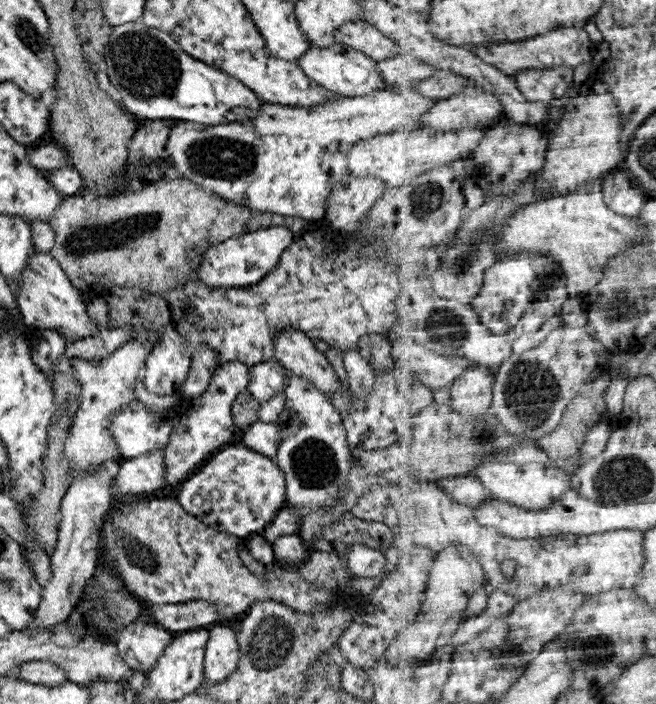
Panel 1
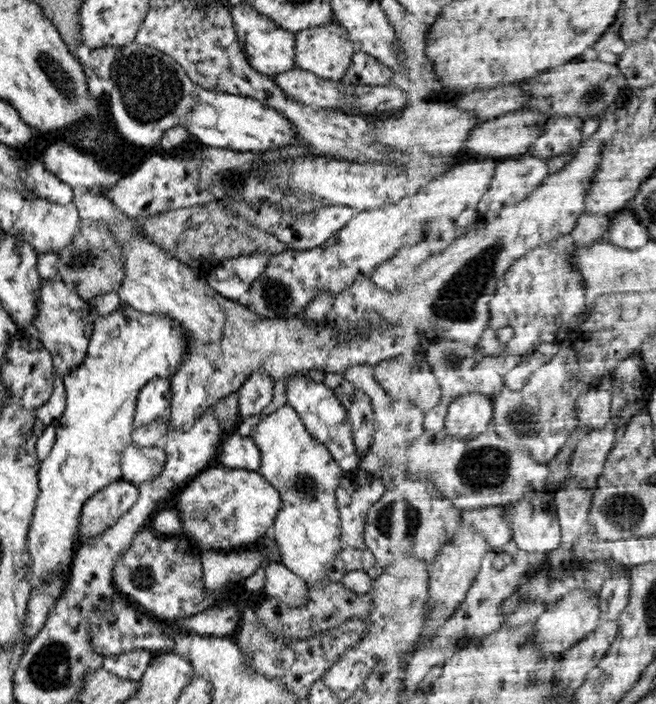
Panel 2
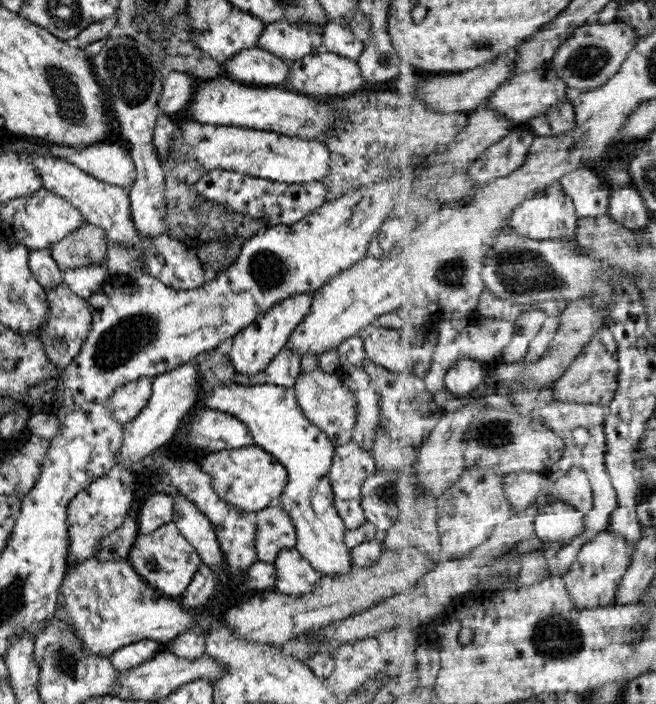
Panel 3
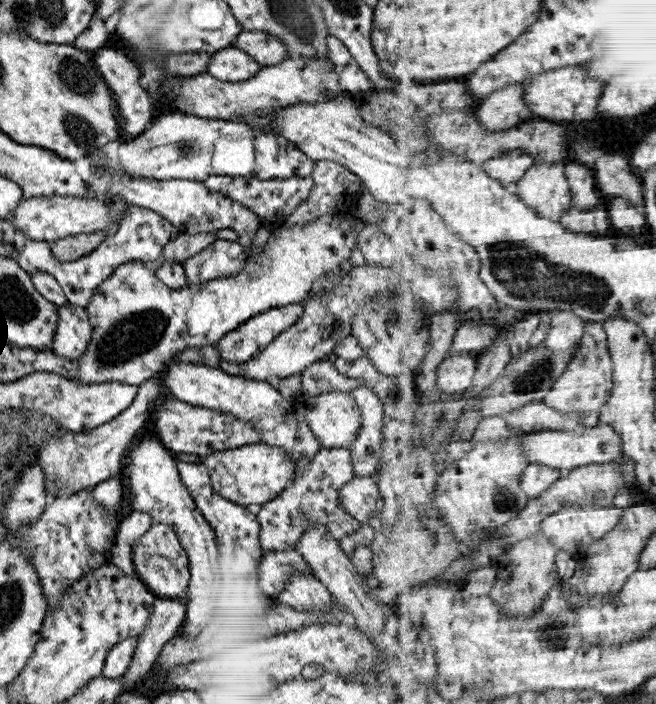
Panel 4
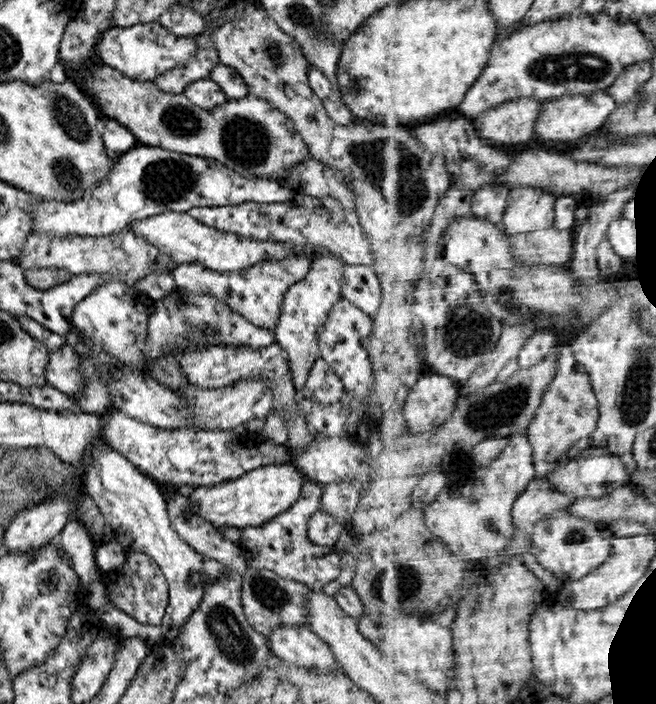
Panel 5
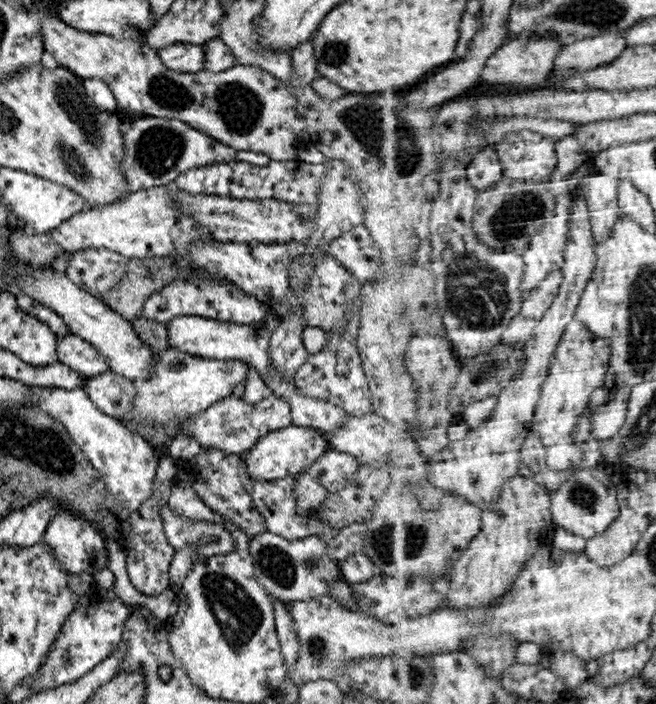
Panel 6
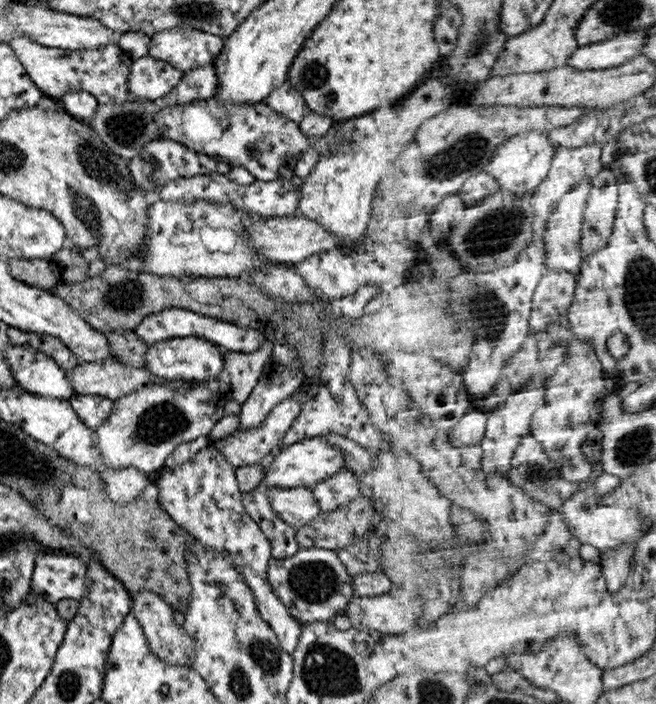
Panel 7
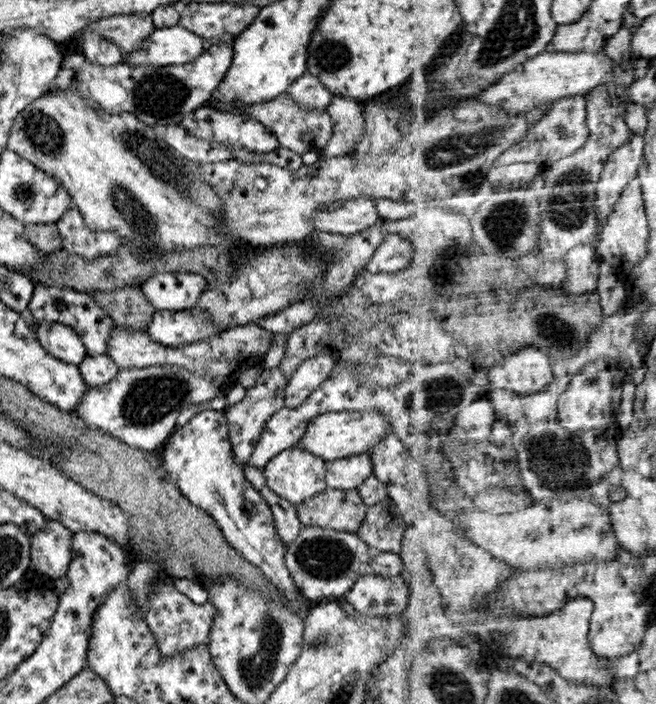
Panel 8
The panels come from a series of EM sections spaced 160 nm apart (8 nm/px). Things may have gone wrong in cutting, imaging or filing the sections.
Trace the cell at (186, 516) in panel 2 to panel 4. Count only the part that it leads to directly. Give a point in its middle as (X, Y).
(253, 475)

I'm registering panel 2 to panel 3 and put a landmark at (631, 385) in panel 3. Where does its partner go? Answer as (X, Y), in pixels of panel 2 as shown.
(629, 422)

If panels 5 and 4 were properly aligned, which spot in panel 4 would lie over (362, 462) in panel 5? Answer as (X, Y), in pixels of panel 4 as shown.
(377, 432)

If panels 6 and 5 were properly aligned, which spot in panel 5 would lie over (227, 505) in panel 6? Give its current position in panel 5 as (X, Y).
(219, 540)

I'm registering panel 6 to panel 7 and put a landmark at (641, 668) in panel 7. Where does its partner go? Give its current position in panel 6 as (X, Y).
(632, 659)

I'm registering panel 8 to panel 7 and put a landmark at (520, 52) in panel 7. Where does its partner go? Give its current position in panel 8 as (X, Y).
(557, 37)

